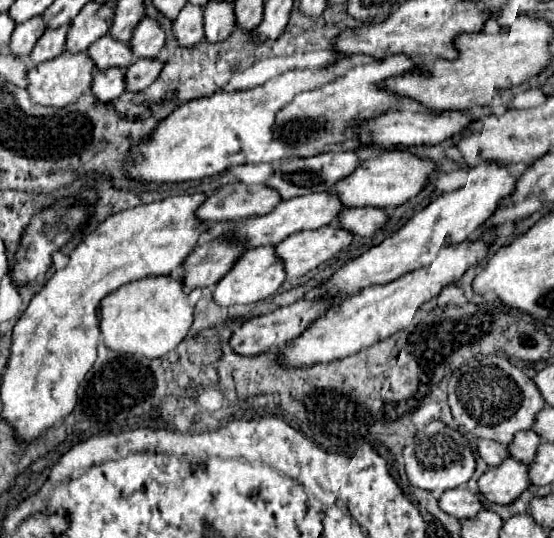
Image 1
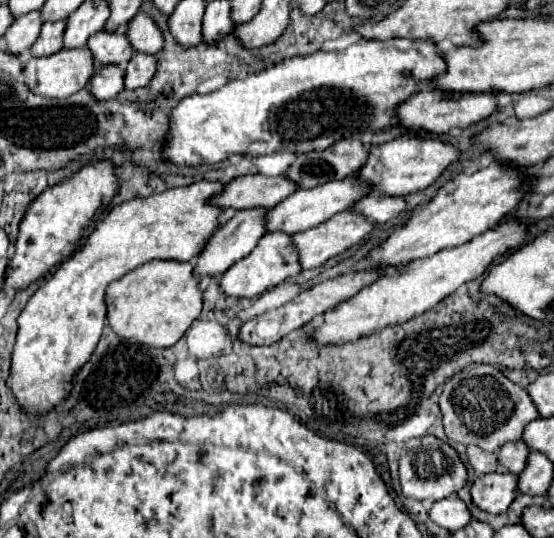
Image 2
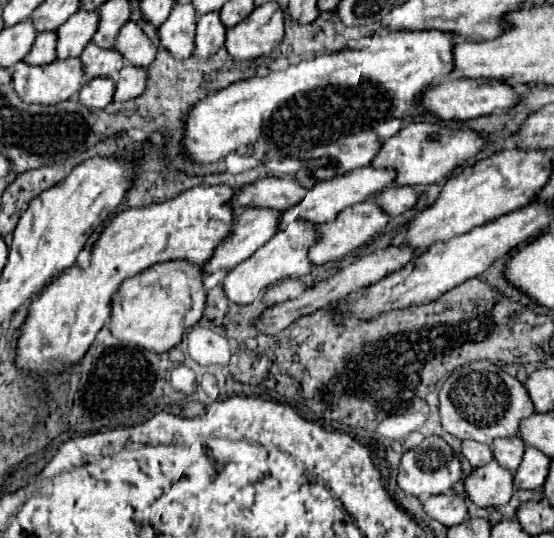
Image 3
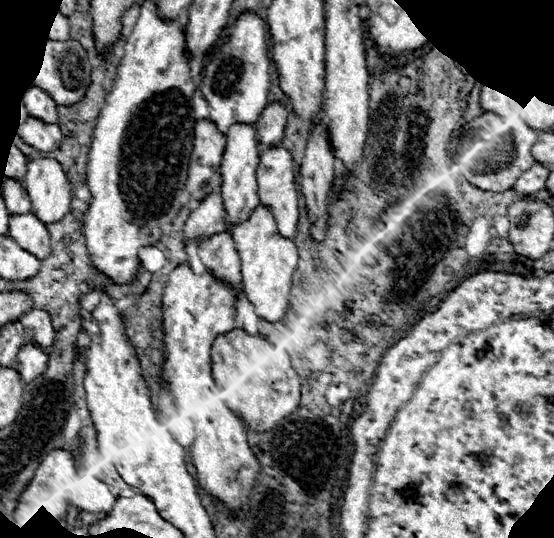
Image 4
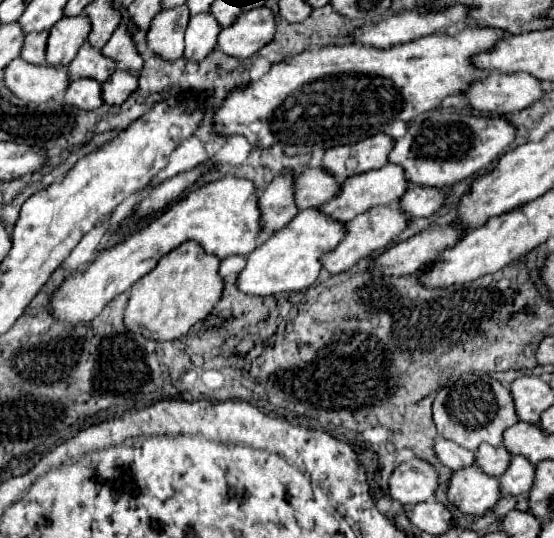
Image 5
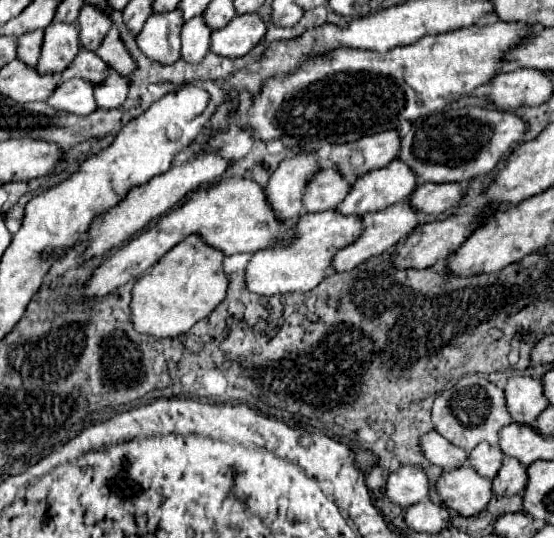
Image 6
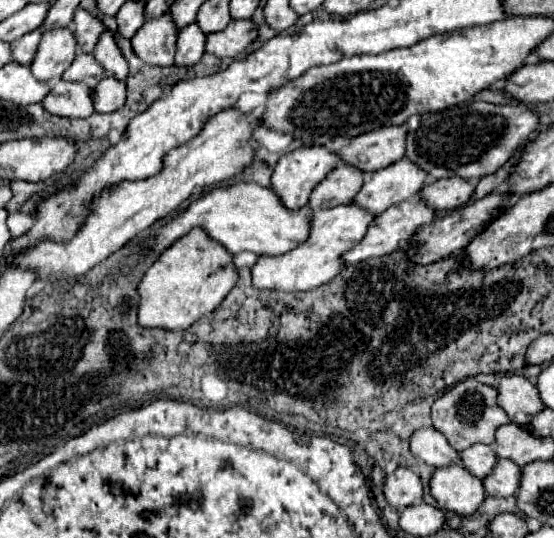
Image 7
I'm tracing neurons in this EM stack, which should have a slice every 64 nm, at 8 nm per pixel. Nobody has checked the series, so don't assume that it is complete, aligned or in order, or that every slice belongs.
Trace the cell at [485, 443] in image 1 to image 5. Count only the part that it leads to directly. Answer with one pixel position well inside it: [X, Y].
[455, 457]

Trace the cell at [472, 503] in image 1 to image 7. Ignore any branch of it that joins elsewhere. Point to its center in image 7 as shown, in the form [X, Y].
[419, 520]

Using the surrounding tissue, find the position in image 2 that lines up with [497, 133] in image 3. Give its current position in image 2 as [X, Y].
[494, 139]

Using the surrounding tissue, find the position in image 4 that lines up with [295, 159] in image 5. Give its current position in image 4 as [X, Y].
[182, 208]

